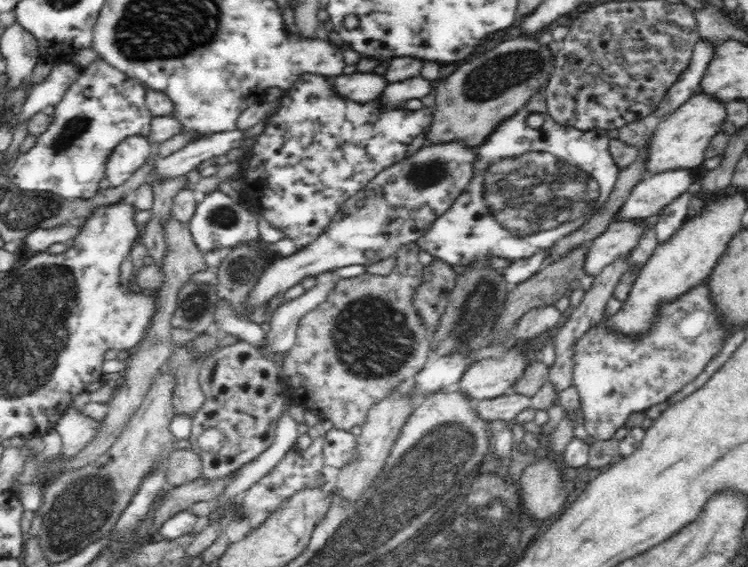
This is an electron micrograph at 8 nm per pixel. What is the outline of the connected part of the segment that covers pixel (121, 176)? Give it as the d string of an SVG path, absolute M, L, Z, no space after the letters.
M132 136L120 142L107 160L105 175L109 186L124 184L151 155L150 147L147 138L142 136Z

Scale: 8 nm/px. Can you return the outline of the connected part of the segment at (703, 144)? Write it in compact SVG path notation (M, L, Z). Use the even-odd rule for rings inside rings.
M698 92L676 112L660 121L653 138L647 145L649 148L648 164L646 164L648 176L676 169L694 169L702 165L706 159L704 158L706 148L711 139L721 131L722 122L727 120L725 106L720 101Z

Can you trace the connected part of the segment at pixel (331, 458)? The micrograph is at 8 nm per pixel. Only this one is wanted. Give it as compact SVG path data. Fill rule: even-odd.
M331 429L325 433L323 457L326 465L342 470L357 457L357 436L350 431Z

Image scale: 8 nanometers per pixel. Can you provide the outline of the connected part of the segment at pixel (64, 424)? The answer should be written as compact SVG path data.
M67 408L56 423L55 430L61 435L63 449L61 456L75 456L99 433L101 422L94 420L75 409Z

